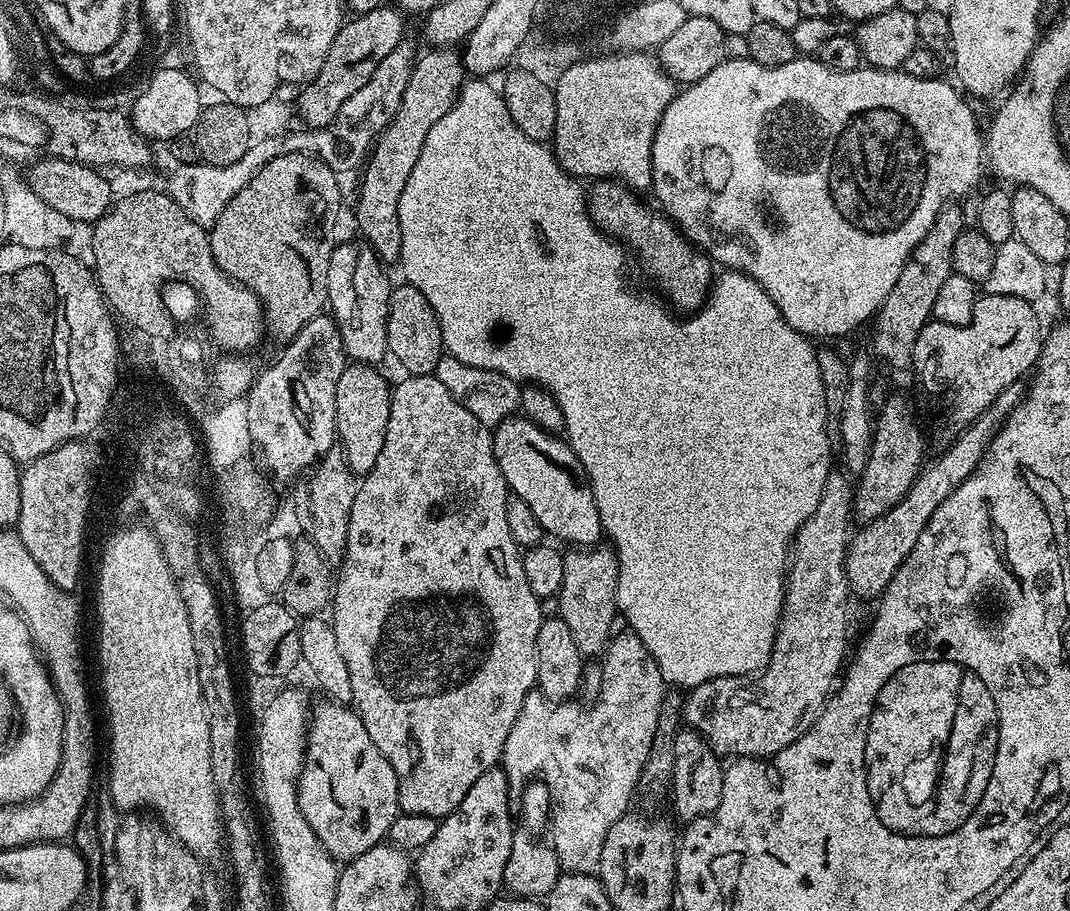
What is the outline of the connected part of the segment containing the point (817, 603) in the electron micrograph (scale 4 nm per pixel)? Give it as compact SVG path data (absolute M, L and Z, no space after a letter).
M829 471L822 498L818 498L818 510L810 514L807 522L792 537L790 563L786 568L784 582L784 601L780 610L780 621L776 627L774 646L766 667L759 673L758 678L719 676L702 682L687 693L686 703L683 705L683 719L697 732L703 733L721 757L771 758L778 755L783 748L790 746L802 734L806 734L810 726L814 726L814 722L820 717L820 711L824 709L837 687L838 677L846 664L844 651L848 648L850 589L848 575L844 569L844 558L848 553L850 539L848 520L853 519L854 484L847 471L836 471Z

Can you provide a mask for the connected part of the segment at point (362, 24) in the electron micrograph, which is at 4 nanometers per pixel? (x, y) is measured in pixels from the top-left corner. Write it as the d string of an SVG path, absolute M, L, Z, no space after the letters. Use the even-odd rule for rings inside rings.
M381 6L352 19L354 20L349 19L341 25L326 61L315 73L314 82L303 87L296 101L296 108L299 108L303 120L308 124L306 126L311 129L324 128L332 122L341 109L342 102L366 86L378 63L404 38L404 18L395 7Z

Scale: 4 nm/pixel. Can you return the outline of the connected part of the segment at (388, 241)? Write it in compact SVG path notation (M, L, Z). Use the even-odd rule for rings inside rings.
M436 46L431 49L433 52L428 52L417 59L416 65L414 66L414 74L410 74L410 82L406 86L406 94L402 94L402 106L398 110L396 119L384 129L379 140L376 141L374 145L374 151L369 155L366 161L366 167L363 169L364 181L360 184L360 201L356 204L356 220L360 223L360 232L365 241L371 244L372 248L375 249L377 255L380 257L381 261L392 262L399 261L400 259L400 247L402 246L402 230L400 229L400 223L396 215L398 214L398 202L402 198L402 190L406 190L406 178L410 178L410 170L414 170L414 162L418 162L418 154L422 154L422 146L424 145L424 139L426 134L430 134L430 126L434 126L434 122L438 122L438 118L442 118L442 114L446 114L450 109L456 105L458 99L458 93L462 87L462 79L460 80L460 74L462 75L462 60L458 55L456 57L457 49L452 46Z

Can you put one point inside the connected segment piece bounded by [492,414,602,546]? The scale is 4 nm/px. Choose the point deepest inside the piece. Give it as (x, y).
(540, 467)

